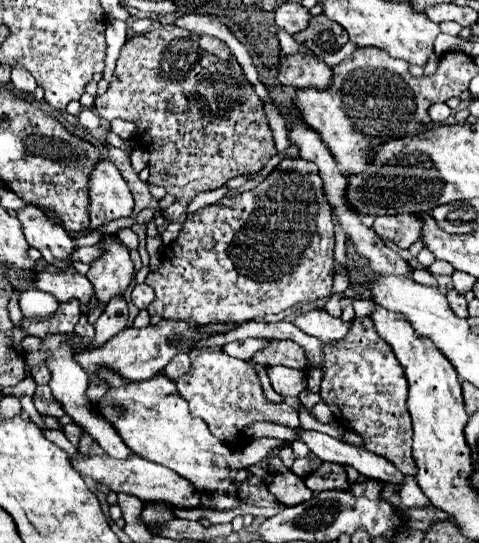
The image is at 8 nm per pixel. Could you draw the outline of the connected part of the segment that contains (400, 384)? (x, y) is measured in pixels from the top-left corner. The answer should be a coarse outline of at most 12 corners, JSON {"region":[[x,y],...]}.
{"region":[[370,318],[338,342],[292,322],[246,322],[244,338],[302,344],[322,400],[364,448],[416,476],[408,382]]}

